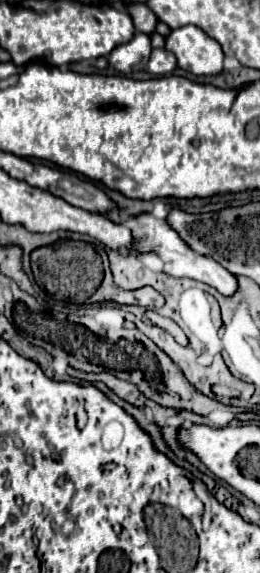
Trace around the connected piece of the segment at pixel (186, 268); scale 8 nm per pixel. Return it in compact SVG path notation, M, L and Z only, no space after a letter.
M143 214L137 220L153 236L153 240L149 240L147 246L137 244L137 248L141 252L153 250L157 256L161 256L161 260L163 260L163 272L173 274L173 276L187 276L187 278L201 280L201 282L217 288L223 296L233 296L237 292L237 288L239 288L237 276L233 276L229 270L225 270L219 262L213 262L213 258L205 258L201 254L193 254L193 250L189 250L189 246L185 246L185 242L181 242L181 238L177 238L177 234L173 234L173 230L169 230L169 226L165 226L165 220L159 220L159 218L151 216L151 214Z

